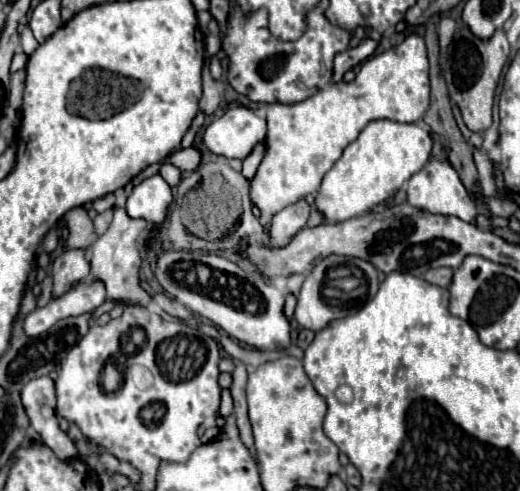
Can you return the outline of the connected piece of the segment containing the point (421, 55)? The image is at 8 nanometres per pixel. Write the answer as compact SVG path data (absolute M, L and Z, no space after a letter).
M417 33L407 35L407 39L375 57L369 57L353 81L329 83L327 89L313 93L301 103L269 103L267 109L267 137L265 137L265 157L251 181L251 201L261 209L263 219L271 219L281 209L301 201L305 195L315 193L325 177L325 173L341 157L343 149L357 139L361 129L373 119L391 119L399 123L421 121L429 107L429 61L425 39Z

